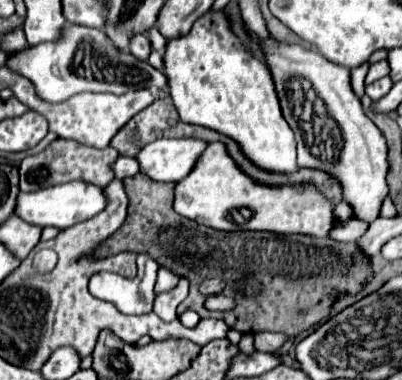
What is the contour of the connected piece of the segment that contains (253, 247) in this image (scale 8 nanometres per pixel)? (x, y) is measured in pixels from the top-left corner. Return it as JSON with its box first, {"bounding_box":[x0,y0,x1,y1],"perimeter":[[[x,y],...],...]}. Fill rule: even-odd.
{"bounding_box":[95,173,373,337],"perimeter":[[[137,173],[135,177],[125,179],[125,189],[129,195],[127,221],[105,243],[101,243],[95,253],[97,257],[107,257],[119,251],[149,253],[157,263],[165,265],[179,277],[187,277],[191,281],[191,291],[177,307],[177,313],[193,309],[199,317],[223,319],[223,311],[205,309],[205,297],[199,293],[199,285],[205,277],[221,277],[227,283],[223,295],[237,301],[237,309],[225,311],[225,323],[229,327],[237,327],[241,333],[279,331],[295,337],[321,321],[327,321],[339,295],[359,293],[373,275],[371,257],[365,257],[357,243],[265,231],[225,233],[175,213],[175,183],[149,181],[149,177]],[[155,215],[159,215],[159,223],[155,223]]]}

